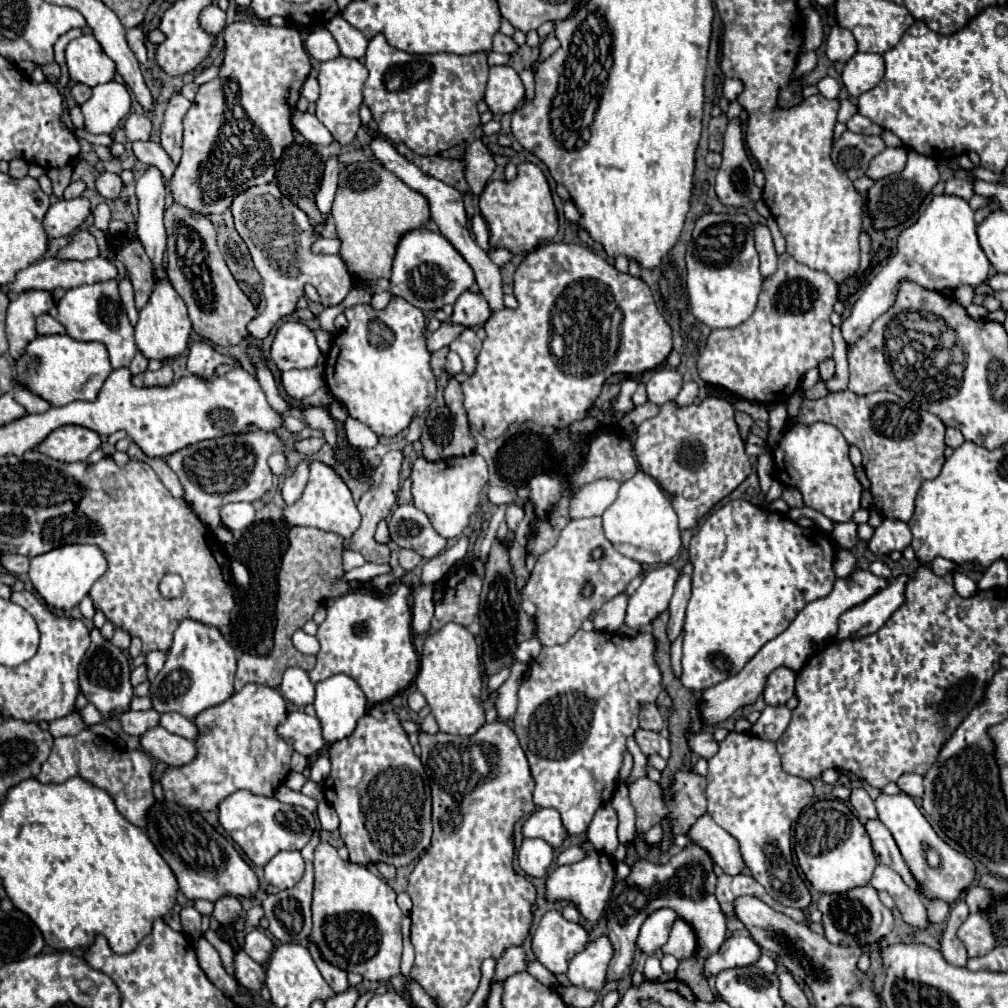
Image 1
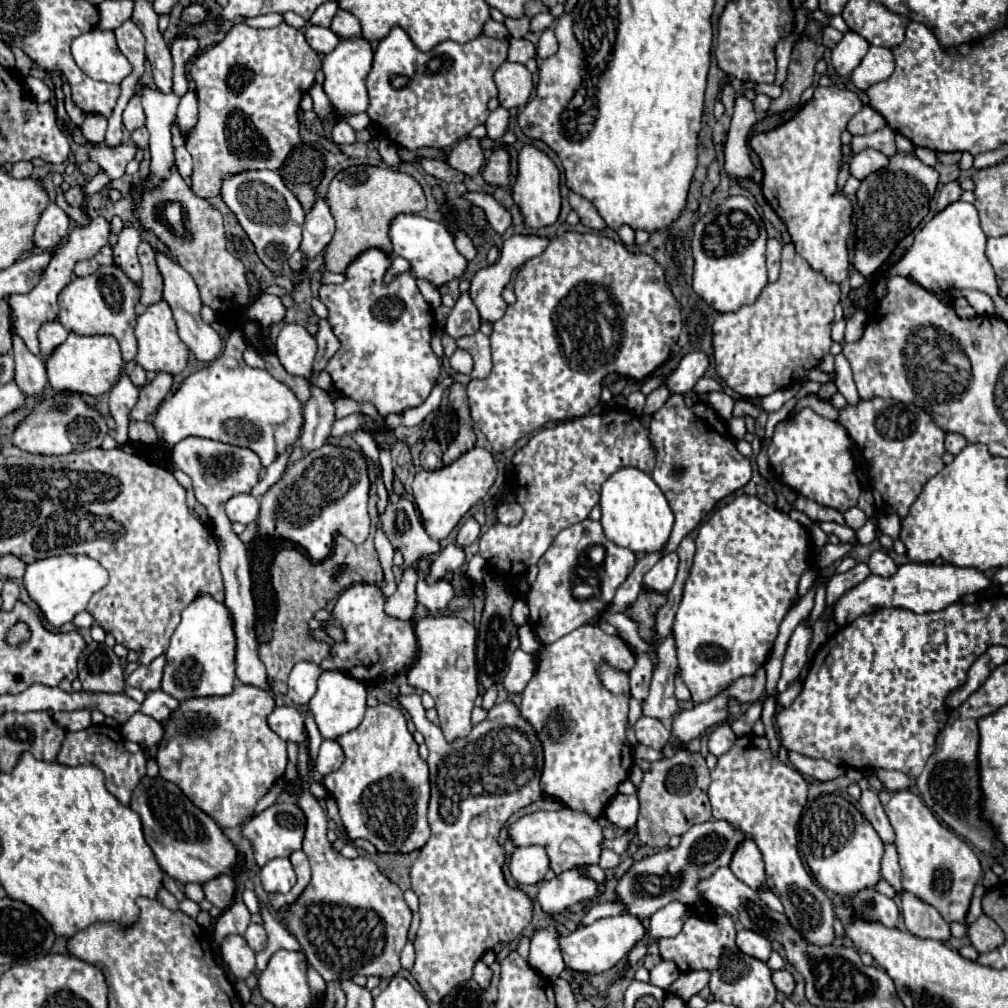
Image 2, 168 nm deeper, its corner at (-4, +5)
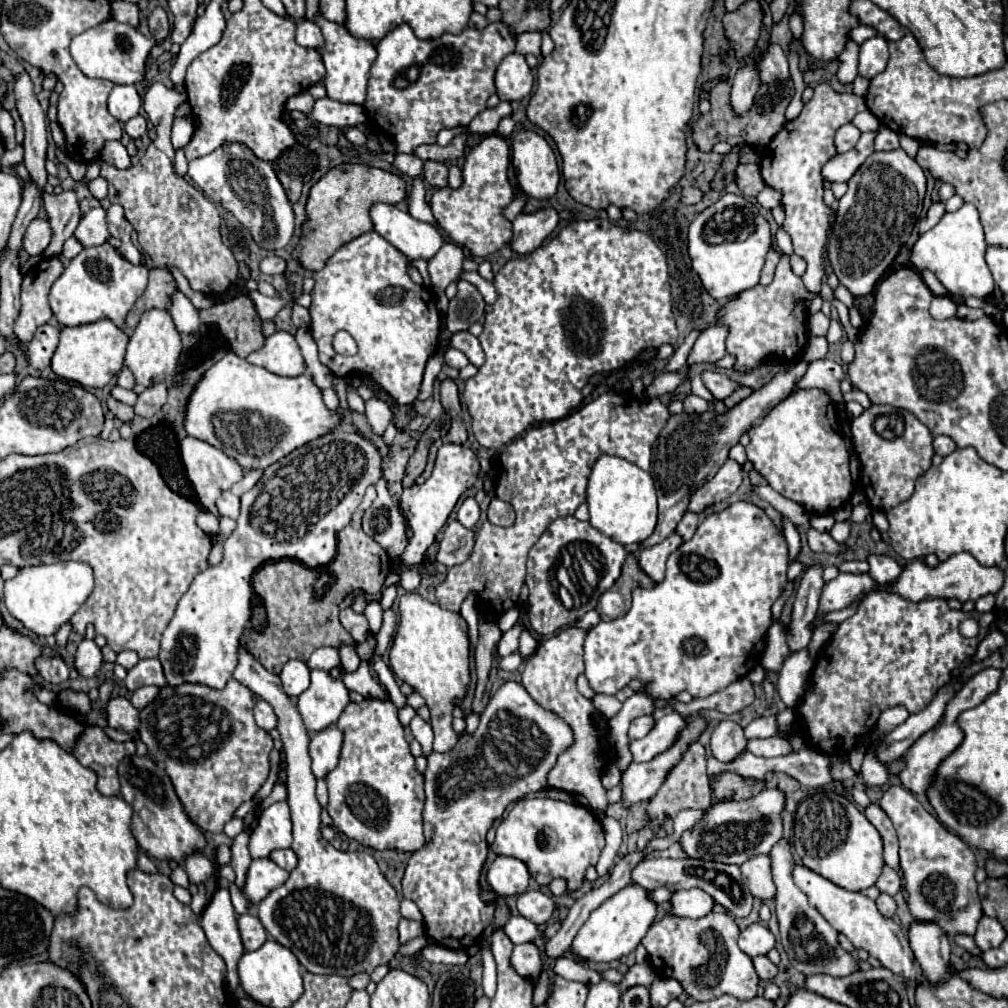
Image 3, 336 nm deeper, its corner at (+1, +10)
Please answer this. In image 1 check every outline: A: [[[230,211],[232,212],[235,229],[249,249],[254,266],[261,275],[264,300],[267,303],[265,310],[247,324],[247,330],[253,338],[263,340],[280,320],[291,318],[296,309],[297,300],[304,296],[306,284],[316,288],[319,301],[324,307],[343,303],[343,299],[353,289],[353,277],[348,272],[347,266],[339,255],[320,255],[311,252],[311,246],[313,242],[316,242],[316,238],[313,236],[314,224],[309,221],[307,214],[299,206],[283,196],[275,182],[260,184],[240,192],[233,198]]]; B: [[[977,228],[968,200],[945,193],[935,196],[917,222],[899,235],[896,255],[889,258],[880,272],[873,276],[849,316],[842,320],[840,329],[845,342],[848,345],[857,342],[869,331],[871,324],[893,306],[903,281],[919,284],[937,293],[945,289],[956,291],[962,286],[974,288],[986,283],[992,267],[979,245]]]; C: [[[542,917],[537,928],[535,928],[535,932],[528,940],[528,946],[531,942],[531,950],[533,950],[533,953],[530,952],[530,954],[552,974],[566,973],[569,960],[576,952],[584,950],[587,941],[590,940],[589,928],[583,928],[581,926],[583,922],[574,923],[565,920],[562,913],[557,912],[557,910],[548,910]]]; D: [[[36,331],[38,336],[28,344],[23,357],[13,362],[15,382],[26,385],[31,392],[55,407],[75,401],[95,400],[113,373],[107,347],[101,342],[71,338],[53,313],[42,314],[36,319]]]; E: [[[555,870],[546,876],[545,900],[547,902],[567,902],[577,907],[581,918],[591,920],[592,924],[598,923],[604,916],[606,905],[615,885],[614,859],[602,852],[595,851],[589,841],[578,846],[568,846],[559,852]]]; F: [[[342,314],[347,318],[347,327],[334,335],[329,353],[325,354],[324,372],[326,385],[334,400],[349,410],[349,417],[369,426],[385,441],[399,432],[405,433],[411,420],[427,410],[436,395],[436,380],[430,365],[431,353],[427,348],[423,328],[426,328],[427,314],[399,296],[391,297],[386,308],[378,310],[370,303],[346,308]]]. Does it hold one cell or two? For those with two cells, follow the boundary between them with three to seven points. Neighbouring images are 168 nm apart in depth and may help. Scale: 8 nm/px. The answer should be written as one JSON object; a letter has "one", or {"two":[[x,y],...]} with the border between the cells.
{"A":"one","B":"one","C":"one","D":{"two":[[65,333],[51,335],[38,336]]},"E":{"two":[[582,844],[587,853],[582,859],[570,864],[557,865]]},"F":"one"}

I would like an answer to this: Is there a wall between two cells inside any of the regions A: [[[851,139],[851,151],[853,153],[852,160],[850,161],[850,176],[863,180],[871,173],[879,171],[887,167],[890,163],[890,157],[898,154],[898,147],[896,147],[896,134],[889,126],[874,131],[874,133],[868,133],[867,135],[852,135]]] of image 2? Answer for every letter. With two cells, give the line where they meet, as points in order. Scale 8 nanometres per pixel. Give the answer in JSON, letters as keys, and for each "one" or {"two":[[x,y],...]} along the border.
{"A":{"two":[[852,156],[864,148],[870,147],[880,150],[889,157]]}}

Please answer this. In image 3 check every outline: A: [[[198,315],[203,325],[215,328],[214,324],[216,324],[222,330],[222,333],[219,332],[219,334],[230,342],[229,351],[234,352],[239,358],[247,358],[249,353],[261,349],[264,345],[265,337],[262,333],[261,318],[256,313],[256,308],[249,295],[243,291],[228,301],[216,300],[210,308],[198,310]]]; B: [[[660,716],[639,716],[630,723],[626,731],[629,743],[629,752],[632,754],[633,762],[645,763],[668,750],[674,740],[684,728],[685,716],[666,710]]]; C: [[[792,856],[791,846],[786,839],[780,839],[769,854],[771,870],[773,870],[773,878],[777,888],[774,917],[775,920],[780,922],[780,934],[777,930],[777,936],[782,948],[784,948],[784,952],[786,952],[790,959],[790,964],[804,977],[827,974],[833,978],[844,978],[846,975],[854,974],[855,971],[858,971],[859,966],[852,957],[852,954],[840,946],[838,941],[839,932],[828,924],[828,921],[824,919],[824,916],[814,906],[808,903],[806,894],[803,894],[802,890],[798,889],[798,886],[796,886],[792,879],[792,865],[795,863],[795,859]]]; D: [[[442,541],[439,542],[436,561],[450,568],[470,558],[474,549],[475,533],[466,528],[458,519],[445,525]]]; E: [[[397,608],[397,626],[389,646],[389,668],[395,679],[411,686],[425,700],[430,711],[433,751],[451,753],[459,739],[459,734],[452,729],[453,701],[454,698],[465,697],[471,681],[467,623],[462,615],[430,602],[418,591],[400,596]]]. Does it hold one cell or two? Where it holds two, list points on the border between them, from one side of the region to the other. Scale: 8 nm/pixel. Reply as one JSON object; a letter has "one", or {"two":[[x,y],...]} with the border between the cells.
{"A":"one","B":{"two":[[656,717],[652,727],[644,737],[631,741]]},"C":"one","D":"one","E":"one"}

